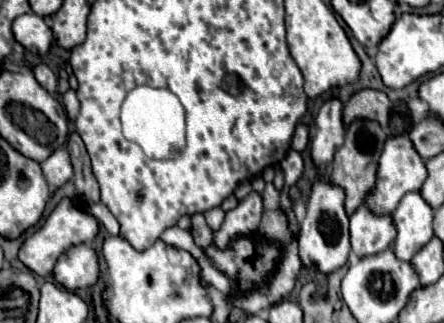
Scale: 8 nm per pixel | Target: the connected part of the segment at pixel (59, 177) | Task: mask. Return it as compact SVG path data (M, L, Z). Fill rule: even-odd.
M59 148L57 152L53 152L43 164L41 170L49 182L51 188L59 188L63 186L71 176L73 176L73 166L71 166L71 158L69 152L65 148Z

